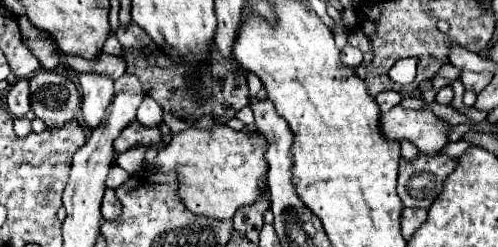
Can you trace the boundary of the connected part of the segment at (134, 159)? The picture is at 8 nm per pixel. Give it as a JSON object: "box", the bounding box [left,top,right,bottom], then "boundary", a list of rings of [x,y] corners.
{"box":[116,147,148,175],"boundary":[[[146,147],[128,149],[126,153],[122,153],[122,155],[116,157],[116,165],[122,167],[124,171],[128,171],[130,175],[134,175],[134,173],[138,173],[142,169],[142,165],[144,165],[144,153],[146,151],[148,151]]]}

